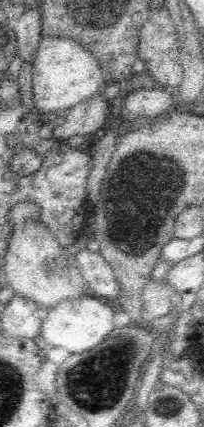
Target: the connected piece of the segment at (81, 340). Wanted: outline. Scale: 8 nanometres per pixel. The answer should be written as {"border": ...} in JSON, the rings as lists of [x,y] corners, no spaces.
{"border":[[[91,293],[74,299],[62,300],[59,304],[45,310],[45,317],[42,320],[40,341],[65,348],[71,354],[90,351],[100,342],[103,342],[116,327],[113,319],[113,309],[108,302],[103,303]]]}

